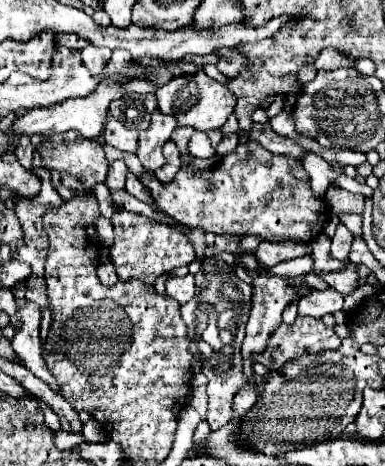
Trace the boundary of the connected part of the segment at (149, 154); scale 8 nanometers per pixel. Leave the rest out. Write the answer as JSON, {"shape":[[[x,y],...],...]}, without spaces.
{"shape":[[[154,112],[152,114],[152,124],[148,130],[140,132],[140,140],[138,140],[138,152],[136,156],[140,158],[142,166],[148,172],[156,172],[160,168],[160,164],[164,162],[162,156],[162,146],[170,140],[172,130],[176,128],[176,120],[174,116],[166,116],[162,112]]]}

